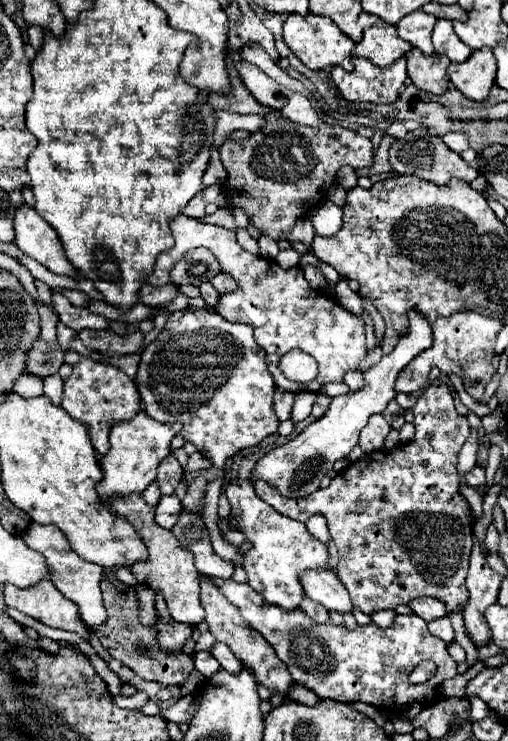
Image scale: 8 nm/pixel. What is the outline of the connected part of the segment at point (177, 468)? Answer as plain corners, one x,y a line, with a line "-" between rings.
175,456
165,458
159,464
159,474
157,474
157,482
161,486
161,492
163,494
173,494
175,486
181,482
181,474
183,474
183,468
177,462
177,458

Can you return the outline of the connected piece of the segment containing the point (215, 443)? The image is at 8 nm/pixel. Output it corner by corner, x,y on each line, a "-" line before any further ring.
183,308
169,314
157,340
143,350
135,382
145,412
157,422
181,422
183,430
179,436
195,444
199,452
217,468
225,468
227,460
239,450
257,446
263,438
275,434
279,426
273,410
275,384
265,364
265,352
261,352
253,340
253,330
245,324
227,322
223,316
211,310

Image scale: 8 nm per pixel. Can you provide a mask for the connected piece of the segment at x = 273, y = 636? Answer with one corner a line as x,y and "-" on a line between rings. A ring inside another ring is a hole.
211,578
211,580
221,588
221,592
225,592
225,596
233,604
237,604
237,608
241,610
241,616
273,646
277,656
285,662
293,682
307,686
319,698
331,698
337,702
367,702
389,712
403,712
407,704
415,704
415,702
427,708
429,704
437,702
439,686
457,674
457,664
449,656
447,644
441,638
435,638
427,630
427,622
415,614
405,614
405,616
397,614
389,628
379,628
375,622
369,622
369,624
357,626
355,630
349,630
345,624
333,624
331,620
327,624
317,624
309,616
305,616
303,610
285,610
277,604
269,604
257,592
253,592
249,584
237,584
235,580
219,580
219,578
-
421,660
433,660
439,670
435,672
431,680
415,686
407,678
417,666
417,662

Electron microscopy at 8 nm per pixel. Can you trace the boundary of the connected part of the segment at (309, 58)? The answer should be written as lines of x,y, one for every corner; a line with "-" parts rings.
289,14
283,24
283,40
293,50
293,54
297,54
297,58
311,70
323,70
327,66
341,66
347,72
353,70
351,56
355,42
349,40
349,36
343,34
331,18
315,16
315,14
307,14
307,16

